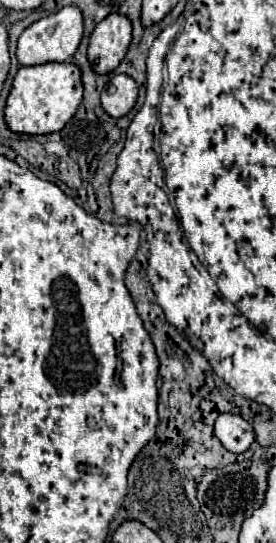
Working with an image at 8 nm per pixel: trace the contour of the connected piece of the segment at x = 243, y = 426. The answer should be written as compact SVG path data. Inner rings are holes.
M219 414L215 420L215 436L229 452L245 452L255 440L251 424L237 414Z

